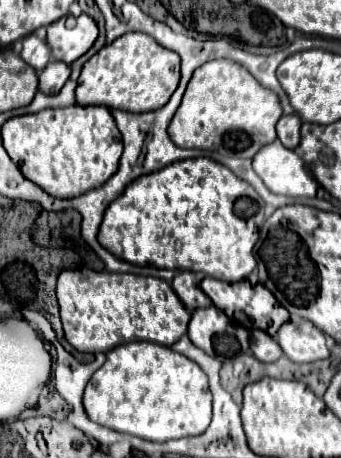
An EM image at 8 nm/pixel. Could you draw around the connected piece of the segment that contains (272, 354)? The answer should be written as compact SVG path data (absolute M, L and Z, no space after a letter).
M251 331L251 351L263 363L271 363L281 357L281 347L265 331Z

